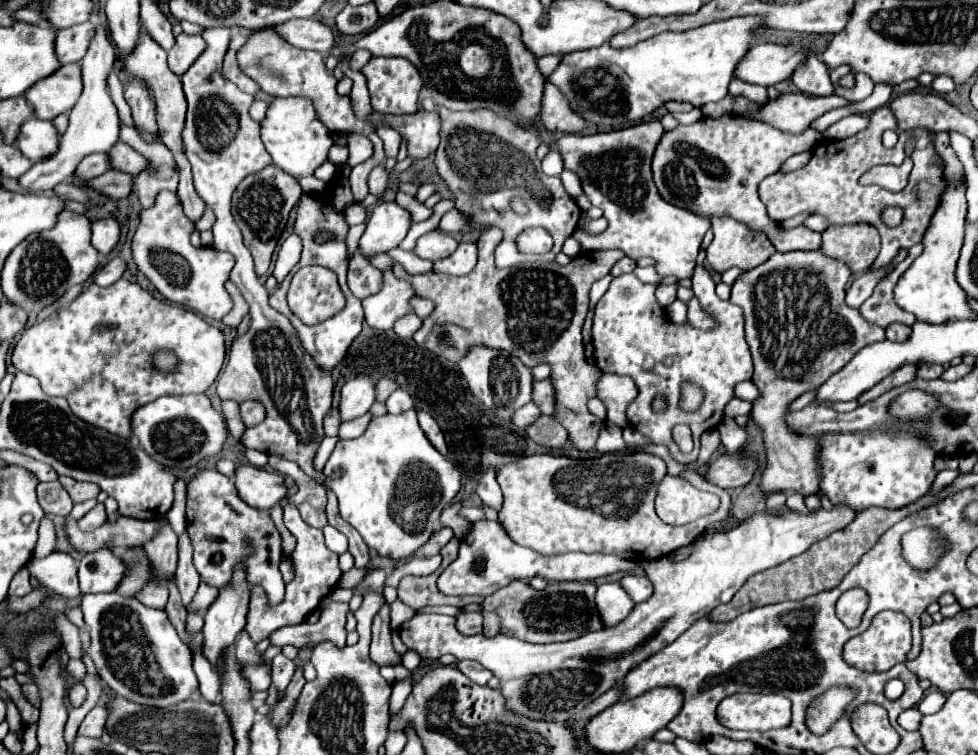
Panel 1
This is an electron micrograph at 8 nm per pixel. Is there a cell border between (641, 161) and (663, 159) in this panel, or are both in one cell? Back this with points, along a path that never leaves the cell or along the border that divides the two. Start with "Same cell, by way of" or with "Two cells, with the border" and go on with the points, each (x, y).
Two cells, with the border (666, 131), (653, 155), (653, 179), (659, 195), (667, 203), (687, 209)

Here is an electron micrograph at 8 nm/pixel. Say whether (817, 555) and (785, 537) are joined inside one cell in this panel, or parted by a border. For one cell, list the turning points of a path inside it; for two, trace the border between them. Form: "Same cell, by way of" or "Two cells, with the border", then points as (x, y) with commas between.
Two cells, with the border (764, 571), (801, 555), (801, 553), (806, 552), (817, 541), (822, 541), (845, 527)

